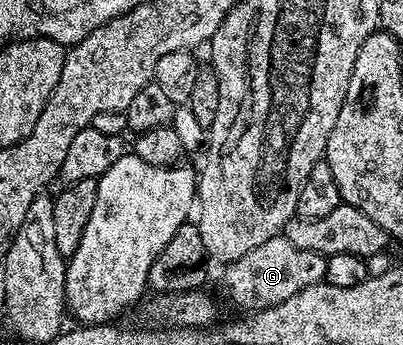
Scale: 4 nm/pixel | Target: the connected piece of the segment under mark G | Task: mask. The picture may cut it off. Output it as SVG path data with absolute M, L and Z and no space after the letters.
M285 236L269 239L269 243L261 243L261 247L253 247L249 255L230 262L223 273L223 285L231 292L231 301L239 311L268 309L277 303L285 303L285 299L297 295L297 291L305 291L305 287L320 284L325 278L327 258L317 251L301 251L289 243Z

